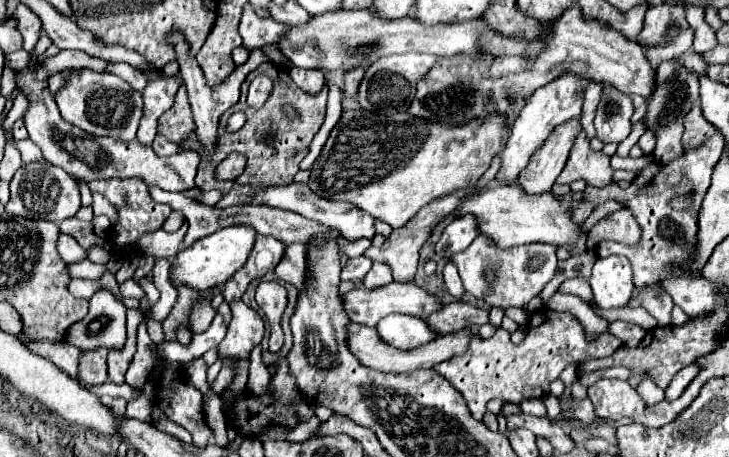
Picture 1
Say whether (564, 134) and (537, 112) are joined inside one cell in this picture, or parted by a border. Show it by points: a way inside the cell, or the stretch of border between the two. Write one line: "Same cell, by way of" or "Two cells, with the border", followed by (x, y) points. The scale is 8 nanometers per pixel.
Two cells, with the border (517, 183), (521, 171), (531, 162), (532, 156), (542, 147), (542, 144), (551, 136), (551, 133), (559, 125), (575, 117), (579, 118)

